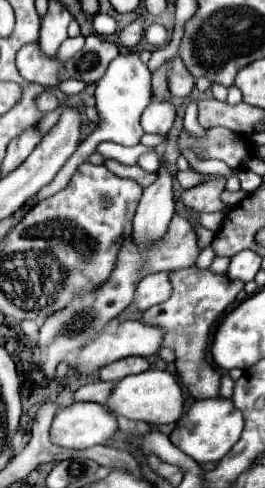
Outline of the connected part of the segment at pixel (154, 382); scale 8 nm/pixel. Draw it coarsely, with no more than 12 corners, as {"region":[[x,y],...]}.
{"region":[[161,369],[117,381],[105,403],[115,417],[175,423],[183,391]]}

